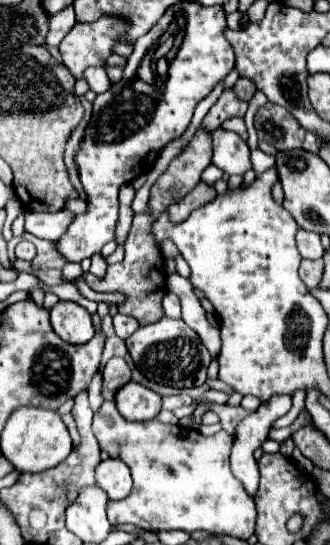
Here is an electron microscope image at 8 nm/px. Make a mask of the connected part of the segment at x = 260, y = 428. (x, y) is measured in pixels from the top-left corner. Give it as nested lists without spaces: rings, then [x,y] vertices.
[[[271,397],[267,405],[261,405],[255,413],[247,415],[235,431],[231,449],[231,473],[243,483],[245,491],[255,497],[259,487],[259,469],[253,451],[267,439],[271,423],[283,417],[291,409],[291,397]]]

